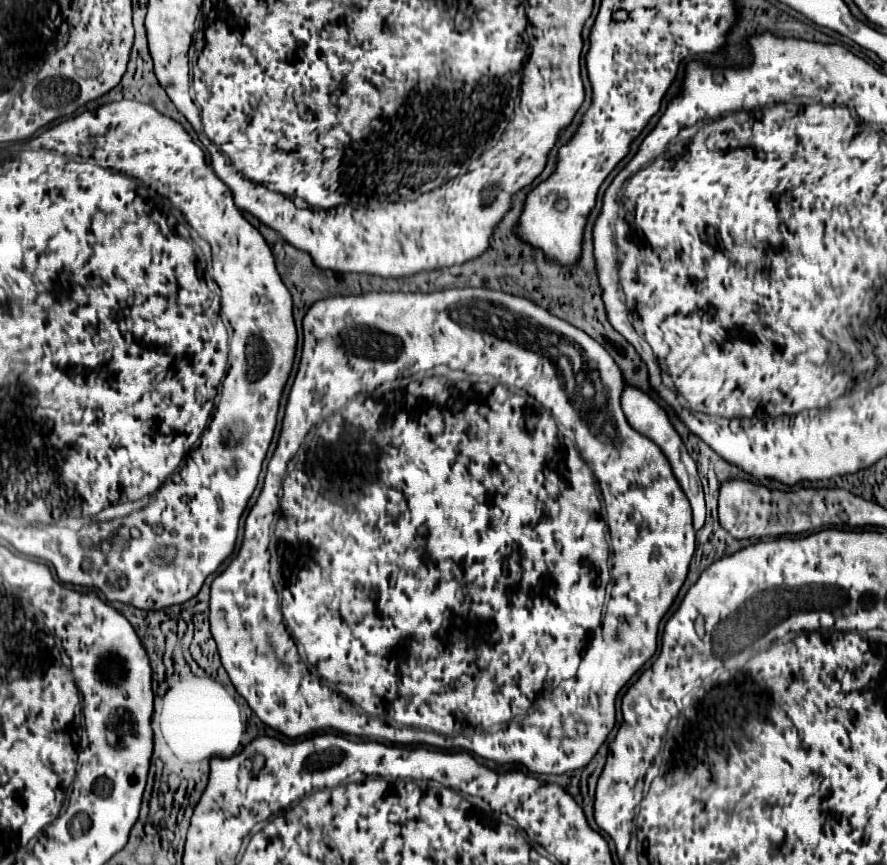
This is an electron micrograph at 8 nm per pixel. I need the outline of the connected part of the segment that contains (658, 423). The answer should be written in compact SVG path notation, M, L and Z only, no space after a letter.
M625 385L625 387L623 387L623 393L621 393L621 407L623 407L623 413L625 413L627 421L629 421L629 425L633 425L641 435L645 435L645 437L649 437L651 441L655 441L655 443L661 447L661 451L665 453L665 457L669 459L671 469L673 469L673 475L677 477L677 481L679 481L679 485L681 485L681 489L683 489L683 493L687 495L687 499L689 499L689 503L691 503L691 509L693 509L693 527L699 531L699 529L703 527L703 523L705 523L703 487L701 487L701 481L699 481L699 475L697 475L697 467L695 467L691 455L687 453L685 445L681 443L681 437L679 437L677 431L673 429L667 411L665 411L659 403L655 403L645 391L641 391L641 389L637 389L637 387L631 387L631 385Z

